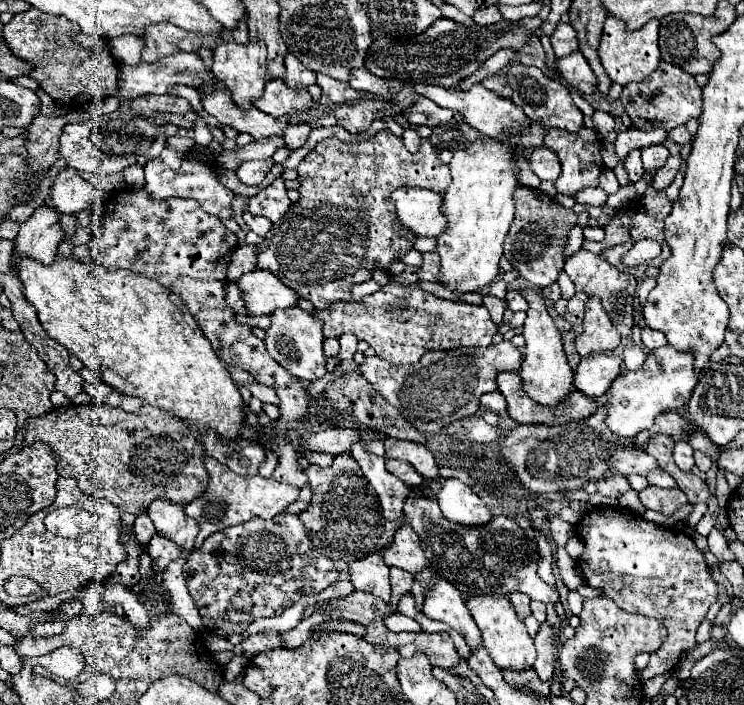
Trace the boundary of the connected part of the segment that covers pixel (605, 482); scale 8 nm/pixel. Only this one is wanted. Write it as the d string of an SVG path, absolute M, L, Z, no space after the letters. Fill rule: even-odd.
M608 475L604 479L598 479L596 481L596 487L598 487L598 493L602 493L604 497L620 497L624 491L630 489L628 481L624 475Z

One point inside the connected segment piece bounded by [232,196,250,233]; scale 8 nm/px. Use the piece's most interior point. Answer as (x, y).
(239, 205)

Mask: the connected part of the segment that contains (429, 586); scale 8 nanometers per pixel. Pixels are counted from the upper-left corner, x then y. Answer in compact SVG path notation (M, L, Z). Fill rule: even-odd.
M424 567L414 575L414 579L426 589L426 599L424 599L424 615L436 621L448 623L452 629L456 629L470 647L478 647L482 643L480 631L462 601L458 589L442 579L436 571L430 567Z

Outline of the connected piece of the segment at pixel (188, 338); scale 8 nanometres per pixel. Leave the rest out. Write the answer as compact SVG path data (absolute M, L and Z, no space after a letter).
M56 255L52 265L44 265L30 257L20 257L20 263L16 263L16 275L24 283L24 297L38 311L44 331L52 339L60 341L88 369L96 371L112 389L162 407L172 415L186 419L194 427L200 427L200 431L202 427L210 427L216 429L224 439L240 437L246 409L238 387L228 375L226 363L220 361L212 351L208 339L204 333L200 333L196 319L190 315L184 303L164 285L128 269L108 271L92 261L60 255Z

